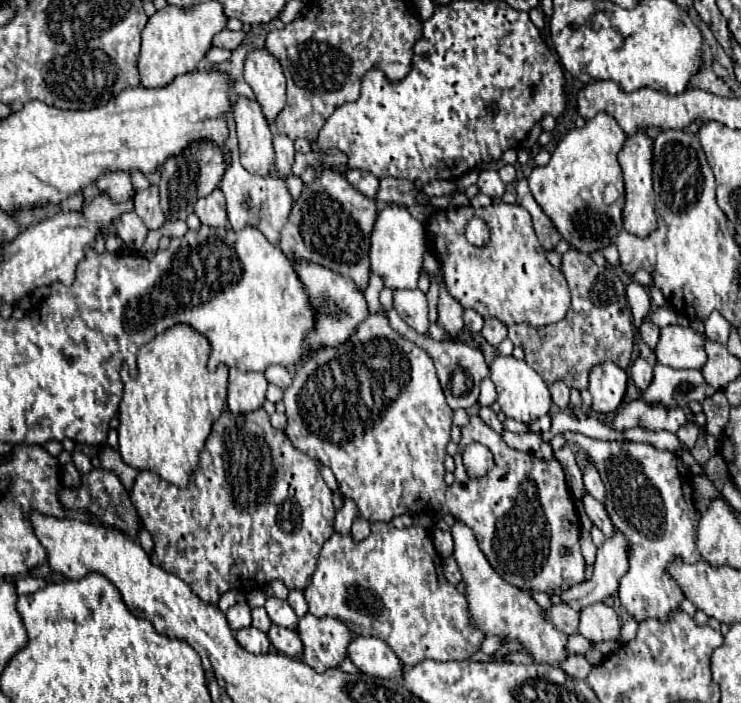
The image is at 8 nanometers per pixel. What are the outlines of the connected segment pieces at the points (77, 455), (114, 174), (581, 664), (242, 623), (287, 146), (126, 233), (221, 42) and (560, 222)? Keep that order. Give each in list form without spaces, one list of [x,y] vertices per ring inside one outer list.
[[[75,451],[73,453],[73,463],[75,463],[75,467],[77,467],[77,471],[79,473],[89,473],[93,467],[91,467],[91,461],[89,461],[89,457],[87,455],[83,455],[81,451]]]
[[[107,171],[101,175],[101,179],[97,181],[97,187],[105,193],[109,193],[109,197],[113,197],[113,201],[125,201],[125,197],[129,197],[133,193],[131,187],[131,177],[125,171]]]
[[[571,655],[571,657],[567,657],[559,667],[569,677],[573,677],[573,679],[587,679],[587,675],[591,671],[591,665],[587,663],[587,659],[583,655]]]
[[[247,601],[235,603],[225,615],[227,615],[227,621],[229,621],[231,629],[235,629],[235,631],[251,625],[251,607],[247,605]]]
[[[275,133],[273,135],[273,147],[275,147],[275,171],[287,179],[289,175],[289,169],[293,165],[293,159],[295,159],[295,147],[293,147],[293,139],[281,135],[281,133]]]
[[[135,211],[131,213],[123,213],[117,221],[117,231],[119,237],[125,241],[125,245],[129,249],[139,249],[145,243],[145,237],[149,233],[149,229],[145,227],[145,223],[137,217]]]
[[[223,29],[221,33],[217,33],[217,35],[213,37],[213,45],[233,51],[233,49],[237,49],[237,47],[243,43],[243,39],[245,39],[245,33],[243,33],[243,31],[229,31],[229,29]]]
[[[597,113],[597,117],[585,123],[585,127],[571,129],[563,137],[547,167],[535,167],[527,177],[535,201],[553,221],[561,237],[581,253],[601,251],[605,245],[611,245],[613,233],[619,233],[623,229],[623,195],[617,199],[615,205],[605,207],[603,191],[607,185],[613,183],[619,193],[623,193],[623,175],[617,155],[623,149],[625,141],[627,135],[617,125],[613,115]]]

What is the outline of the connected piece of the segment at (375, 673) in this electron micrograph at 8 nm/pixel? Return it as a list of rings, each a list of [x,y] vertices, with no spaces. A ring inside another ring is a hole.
[[[355,637],[349,645],[349,659],[369,677],[403,679],[403,661],[377,637]]]

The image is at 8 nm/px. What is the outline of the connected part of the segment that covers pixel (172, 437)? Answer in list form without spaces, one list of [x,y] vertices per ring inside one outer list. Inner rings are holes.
[[[177,323],[165,333],[157,335],[137,351],[137,375],[129,375],[129,367],[121,367],[121,381],[125,385],[123,399],[119,403],[118,451],[123,461],[139,471],[155,471],[165,481],[185,487],[211,433],[211,425],[219,419],[227,399],[227,367],[219,365],[215,371],[207,369],[211,353],[209,339],[191,325]]]

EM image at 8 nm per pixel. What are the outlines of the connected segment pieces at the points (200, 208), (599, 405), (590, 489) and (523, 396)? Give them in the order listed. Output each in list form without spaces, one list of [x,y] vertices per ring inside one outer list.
[[[215,189],[209,197],[203,197],[195,203],[195,213],[207,227],[227,227],[227,211],[225,197],[219,189]]]
[[[613,363],[599,365],[589,375],[589,393],[593,397],[593,411],[597,413],[615,413],[625,397],[625,391],[627,373]]]
[[[589,463],[589,465],[585,467],[585,471],[583,471],[583,483],[585,483],[587,493],[593,495],[599,503],[605,505],[605,501],[607,501],[605,485],[603,485],[603,481],[601,481],[601,477],[599,477],[599,473],[597,473],[597,469],[595,469],[593,463]]]
[[[495,357],[495,361],[491,363],[491,381],[497,387],[497,403],[501,405],[501,411],[521,423],[531,423],[543,415],[549,413],[551,407],[551,395],[547,385],[543,383],[543,379],[535,373],[533,367],[529,367],[525,361],[517,361],[515,357]]]

